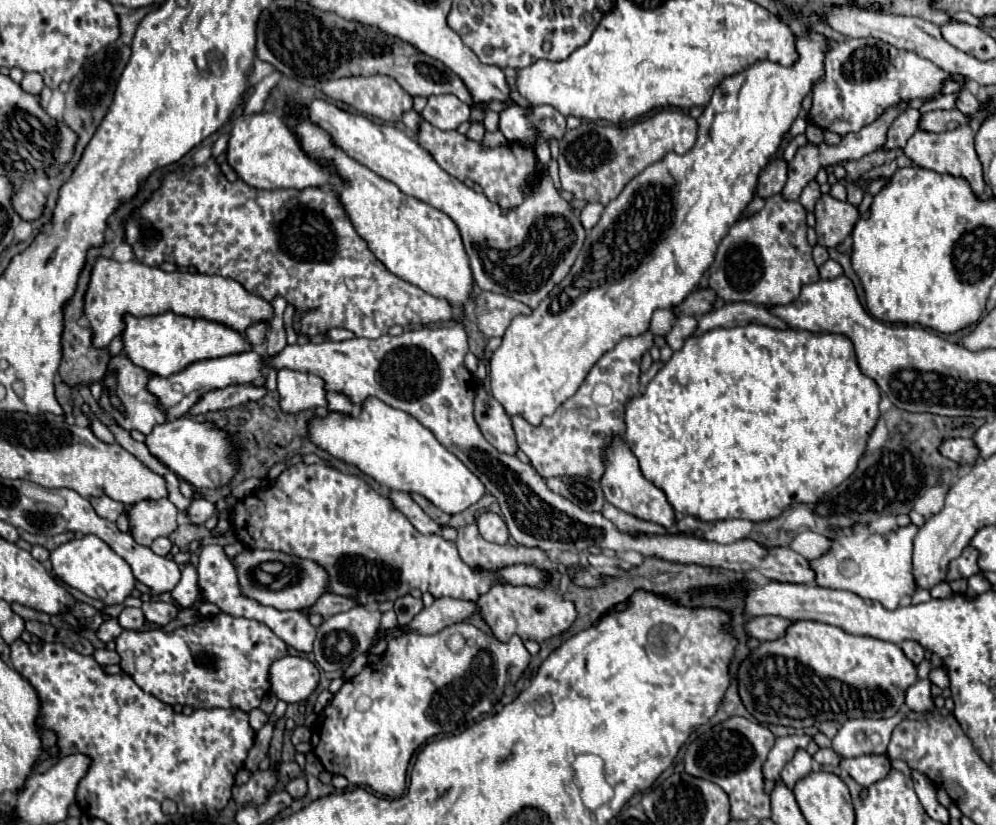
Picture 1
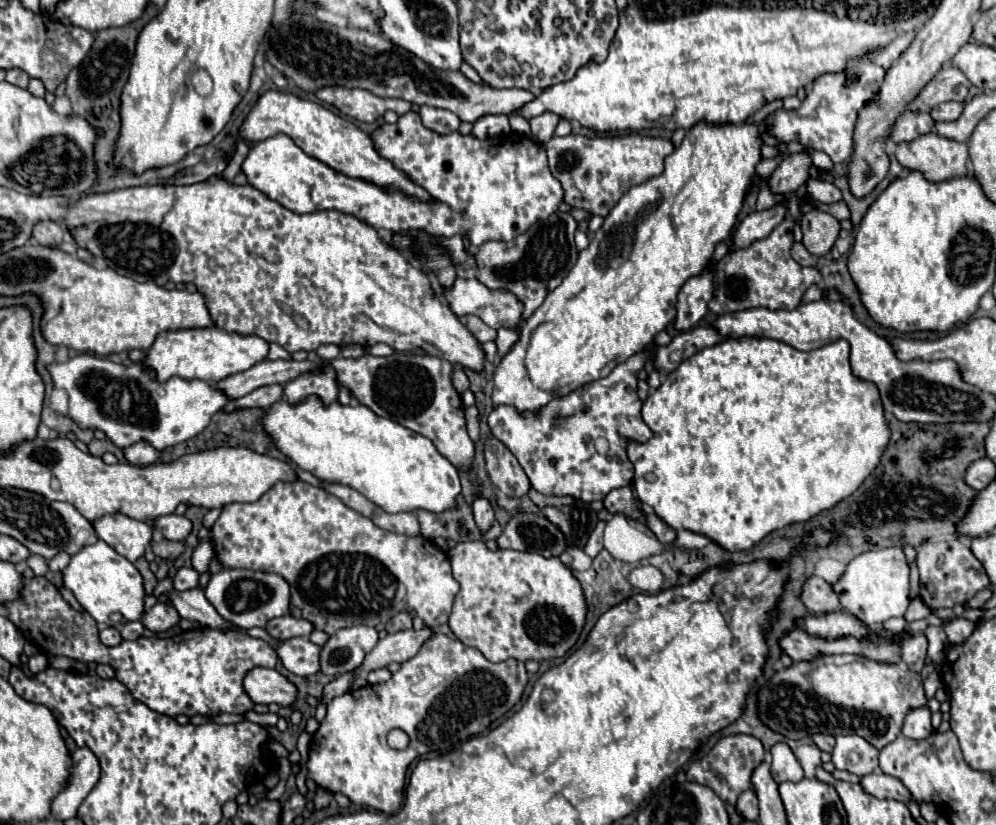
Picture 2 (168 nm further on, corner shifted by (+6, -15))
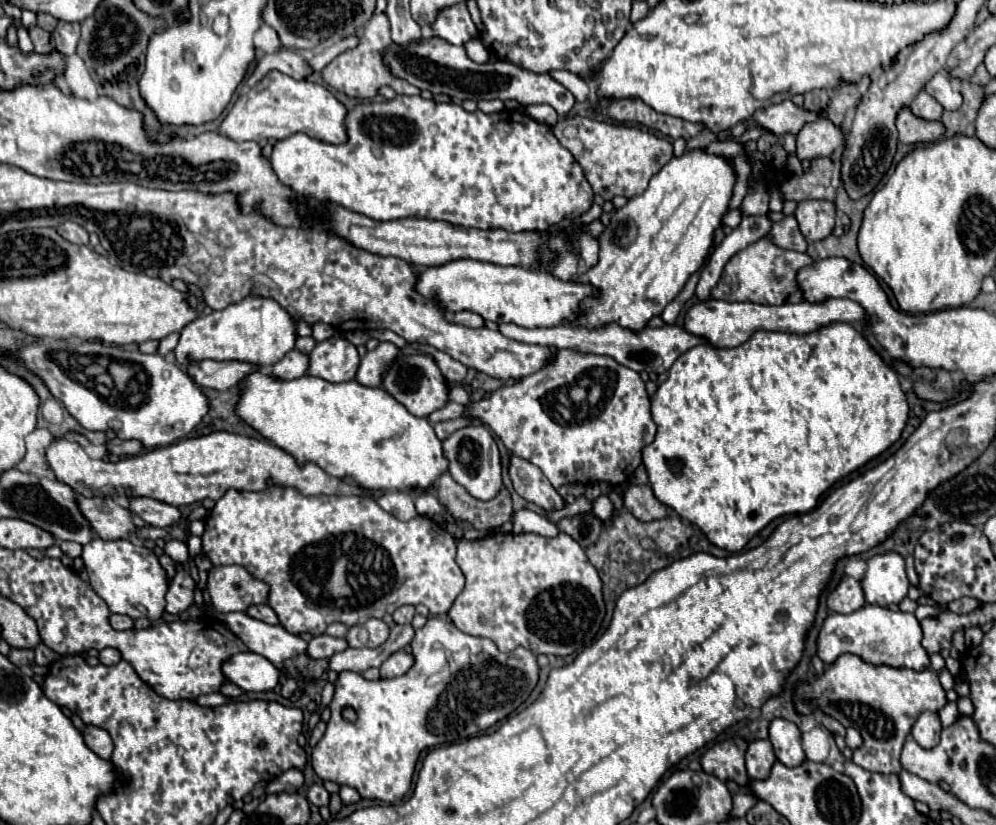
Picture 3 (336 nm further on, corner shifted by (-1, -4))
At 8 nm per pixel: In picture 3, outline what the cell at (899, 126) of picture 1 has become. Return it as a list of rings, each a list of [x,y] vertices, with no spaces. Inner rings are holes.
[[[921,91],[909,109],[913,111],[913,115],[927,119],[927,121],[937,121],[941,119],[941,113],[943,113],[943,107],[927,91]]]

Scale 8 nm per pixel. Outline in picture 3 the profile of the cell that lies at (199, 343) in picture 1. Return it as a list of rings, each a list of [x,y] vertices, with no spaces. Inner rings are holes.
[[[247,297],[241,303],[229,305],[223,311],[213,311],[209,315],[197,317],[181,329],[177,347],[173,349],[175,363],[187,369],[191,363],[205,359],[213,361],[247,361],[261,367],[271,367],[295,345],[295,325],[285,309],[281,309],[273,299]]]

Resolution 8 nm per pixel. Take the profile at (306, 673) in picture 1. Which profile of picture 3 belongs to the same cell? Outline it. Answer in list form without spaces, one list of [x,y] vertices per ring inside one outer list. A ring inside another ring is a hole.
[[[245,651],[223,663],[225,677],[243,691],[271,691],[279,683],[279,669],[263,655]]]

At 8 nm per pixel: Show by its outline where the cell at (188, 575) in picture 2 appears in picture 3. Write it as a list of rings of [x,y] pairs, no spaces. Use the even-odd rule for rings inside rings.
[[[169,541],[165,545],[165,553],[179,565],[187,565],[189,563],[189,549],[185,543],[181,541]]]

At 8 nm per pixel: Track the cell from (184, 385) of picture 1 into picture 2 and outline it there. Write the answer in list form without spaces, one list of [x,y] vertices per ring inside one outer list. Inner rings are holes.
[[[78,354],[64,364],[48,364],[48,372],[52,376],[54,388],[64,388],[68,392],[68,418],[72,418],[82,430],[104,432],[118,448],[128,448],[140,440],[148,442],[156,450],[172,448],[200,434],[208,426],[210,418],[228,402],[228,398],[220,390],[204,380],[188,382],[174,376],[168,382],[158,382],[154,374],[150,374],[150,368],[142,364],[114,364],[112,360],[94,354]]]

